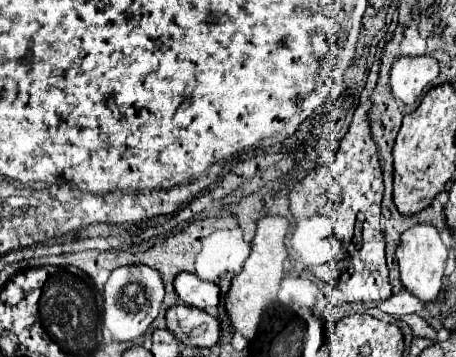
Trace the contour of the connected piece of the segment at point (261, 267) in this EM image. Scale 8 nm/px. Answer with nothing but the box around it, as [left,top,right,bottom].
[226,216,288,340]

